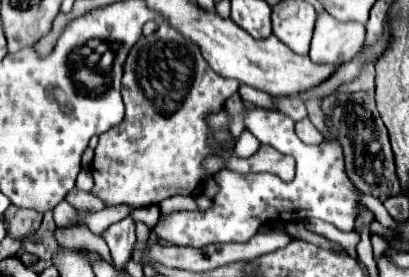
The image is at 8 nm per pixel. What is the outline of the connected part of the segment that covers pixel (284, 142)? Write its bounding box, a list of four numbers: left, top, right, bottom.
[155,110,361,246]

